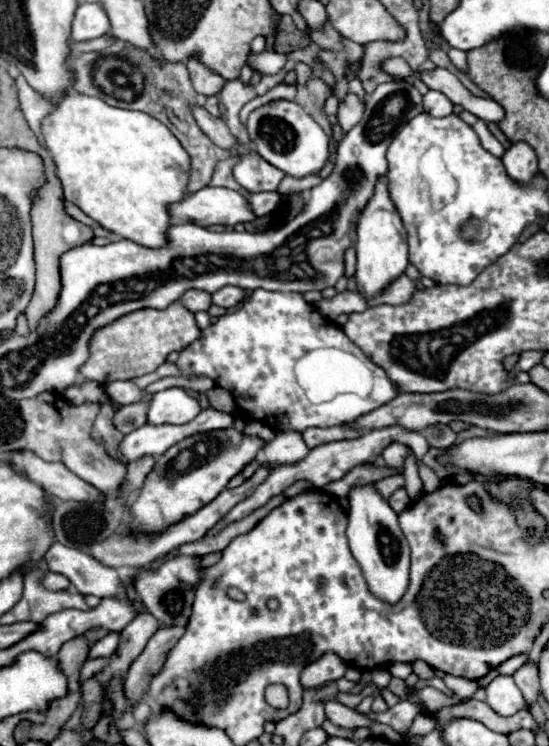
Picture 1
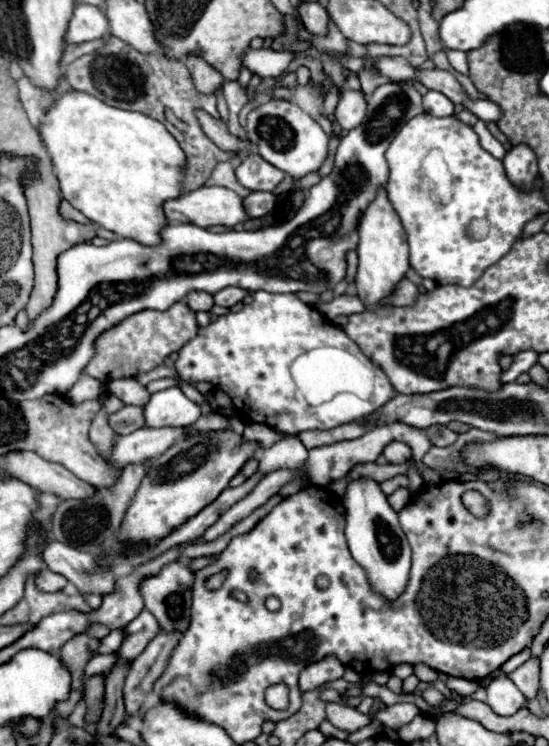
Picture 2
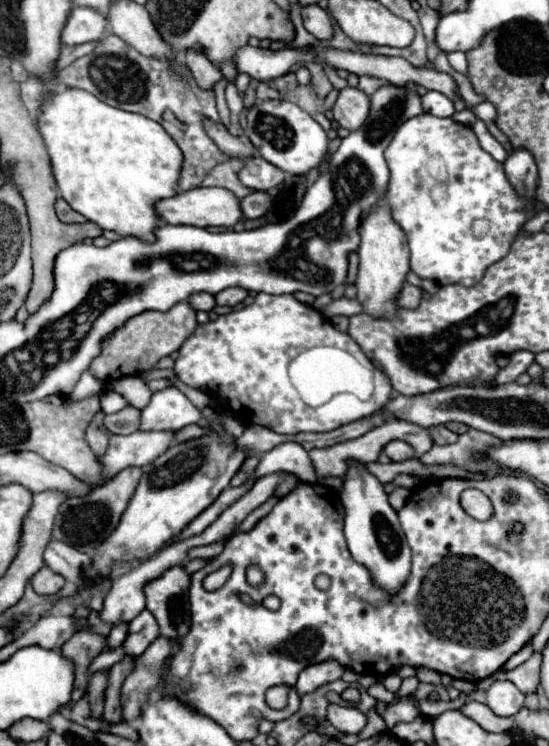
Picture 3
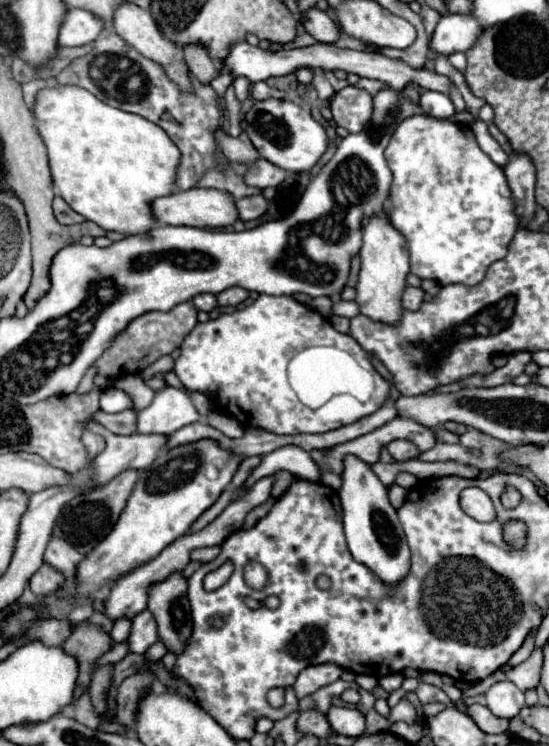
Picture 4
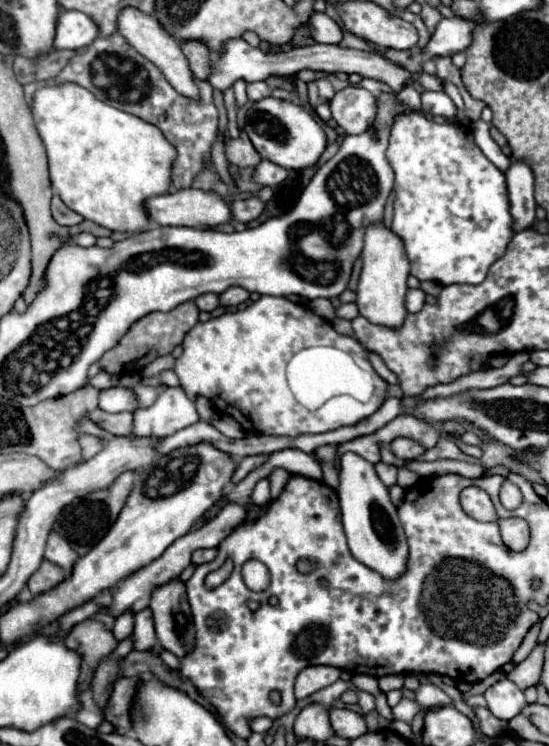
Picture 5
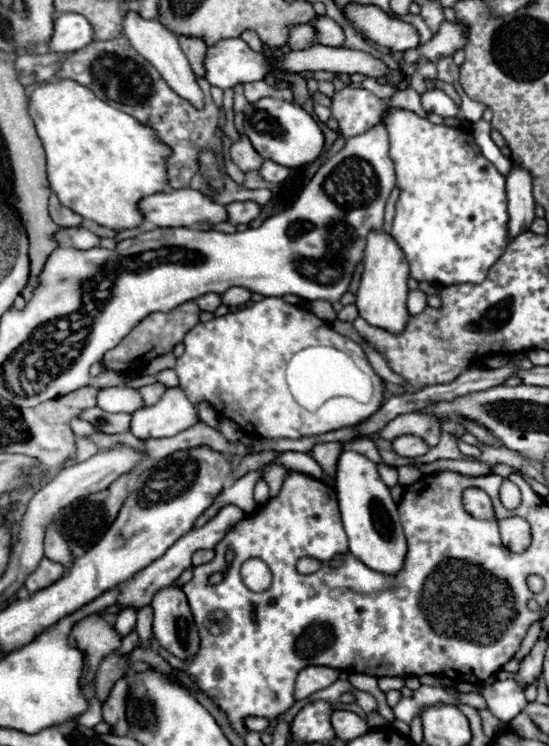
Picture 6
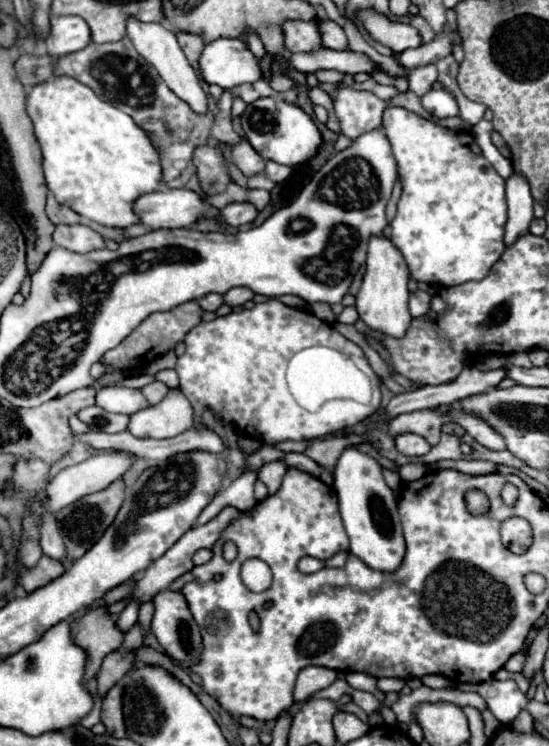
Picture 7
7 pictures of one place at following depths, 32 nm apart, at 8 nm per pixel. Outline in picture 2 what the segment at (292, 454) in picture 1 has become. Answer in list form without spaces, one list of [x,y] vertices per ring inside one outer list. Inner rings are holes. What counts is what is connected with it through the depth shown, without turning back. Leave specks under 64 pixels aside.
[[[284,434],[284,440],[272,444],[272,448],[264,450],[264,458],[260,460],[260,472],[274,472],[278,468],[300,468],[308,458],[308,450],[296,436]]]

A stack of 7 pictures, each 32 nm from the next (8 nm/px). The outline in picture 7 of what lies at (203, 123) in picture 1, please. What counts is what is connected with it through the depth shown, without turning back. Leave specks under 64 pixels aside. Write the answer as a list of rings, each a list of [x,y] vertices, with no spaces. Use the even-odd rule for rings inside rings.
[[[242,138],[238,144],[232,146],[230,156],[232,156],[232,162],[234,162],[246,176],[252,176],[252,174],[258,174],[258,172],[264,170],[264,158],[248,144],[246,138]]]

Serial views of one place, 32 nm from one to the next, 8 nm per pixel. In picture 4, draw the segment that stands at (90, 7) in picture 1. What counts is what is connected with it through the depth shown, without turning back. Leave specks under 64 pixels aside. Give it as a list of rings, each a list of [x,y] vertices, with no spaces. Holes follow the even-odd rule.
[[[70,8],[60,28],[60,46],[84,46],[94,42],[104,32],[104,22],[82,8]]]

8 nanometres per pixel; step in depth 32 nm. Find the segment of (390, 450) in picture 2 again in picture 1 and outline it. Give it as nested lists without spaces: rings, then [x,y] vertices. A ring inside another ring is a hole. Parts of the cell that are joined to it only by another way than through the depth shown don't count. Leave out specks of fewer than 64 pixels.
[[[390,444],[384,452],[382,452],[382,458],[386,462],[386,468],[396,468],[396,470],[402,470],[402,464],[404,464],[404,458],[406,458],[406,452],[408,448],[404,444]]]

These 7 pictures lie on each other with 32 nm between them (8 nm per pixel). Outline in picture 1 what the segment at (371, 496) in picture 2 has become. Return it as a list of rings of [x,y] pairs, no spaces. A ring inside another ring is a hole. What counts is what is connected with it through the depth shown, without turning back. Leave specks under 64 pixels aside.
[[[372,484],[352,488],[348,502],[350,510],[348,510],[346,536],[350,542],[352,556],[360,564],[370,592],[388,604],[396,604],[396,600],[400,600],[408,590],[408,568],[410,568],[410,546],[398,526],[398,516],[388,506],[388,502],[374,490]]]

